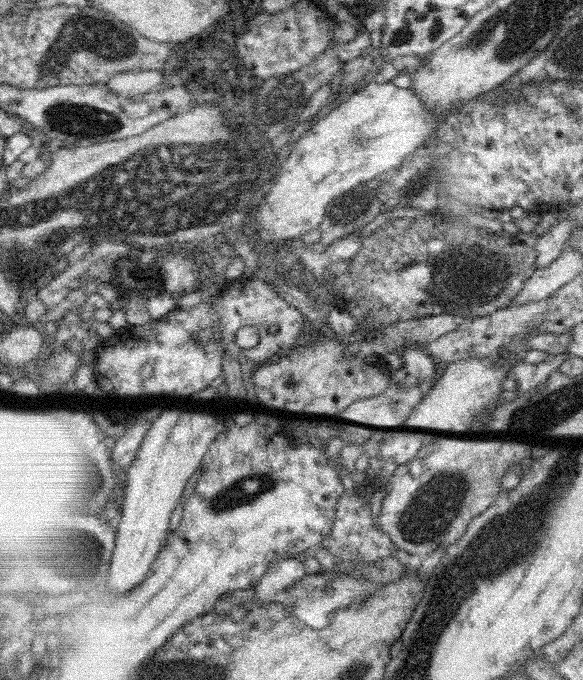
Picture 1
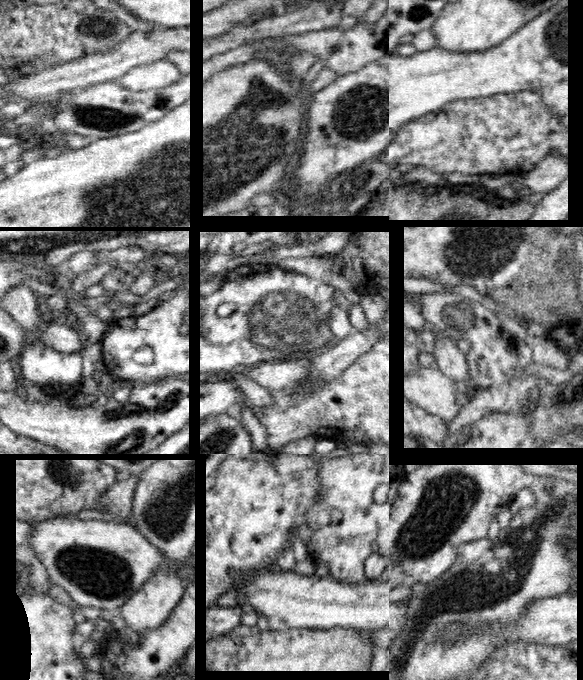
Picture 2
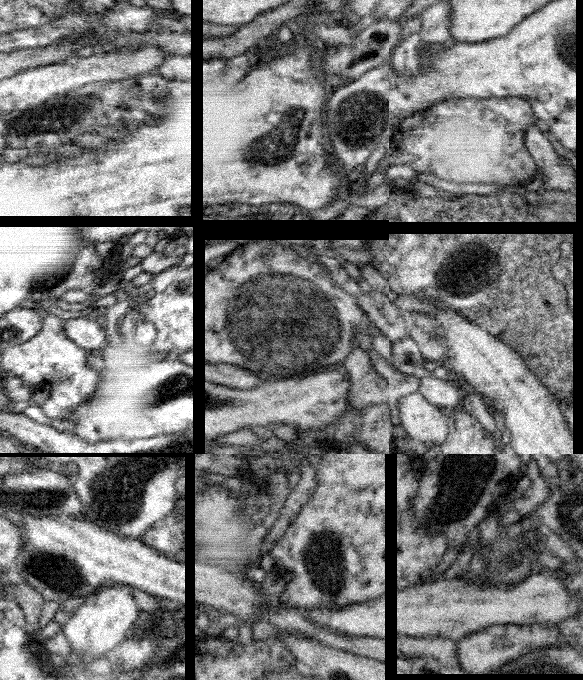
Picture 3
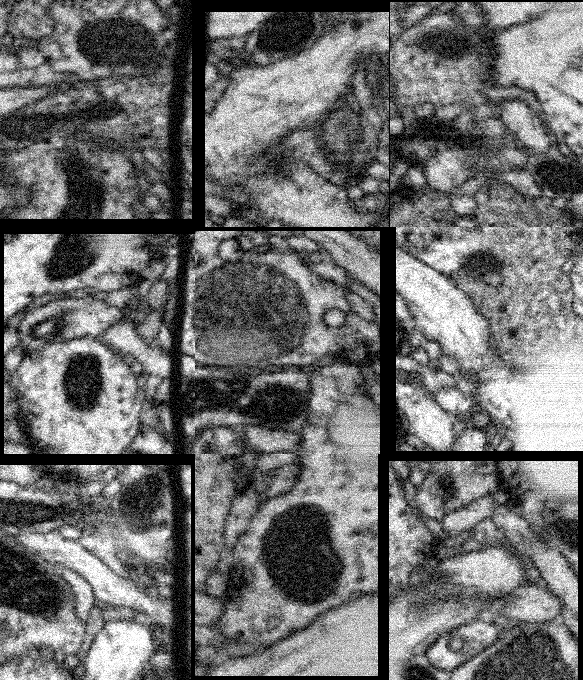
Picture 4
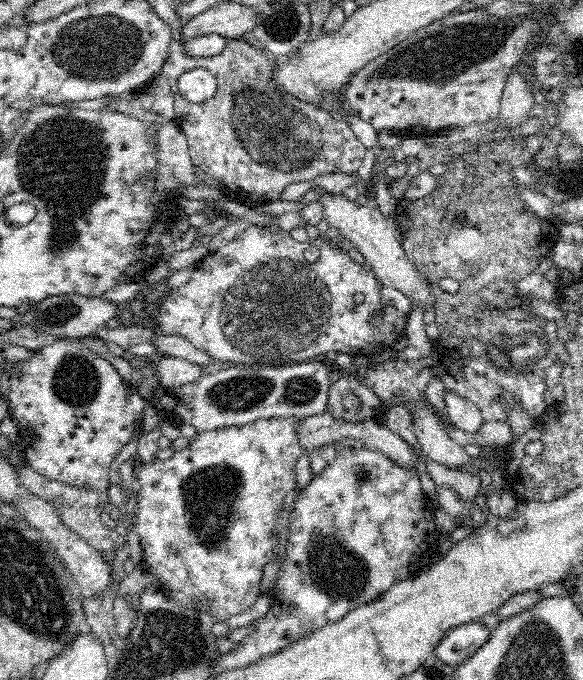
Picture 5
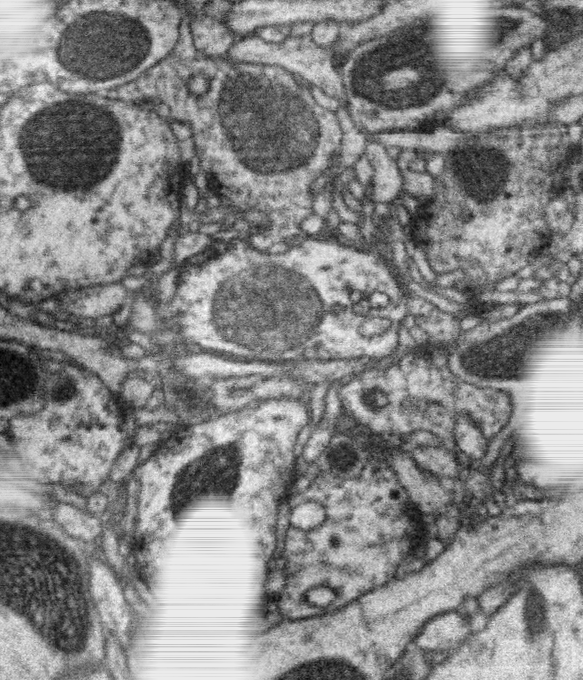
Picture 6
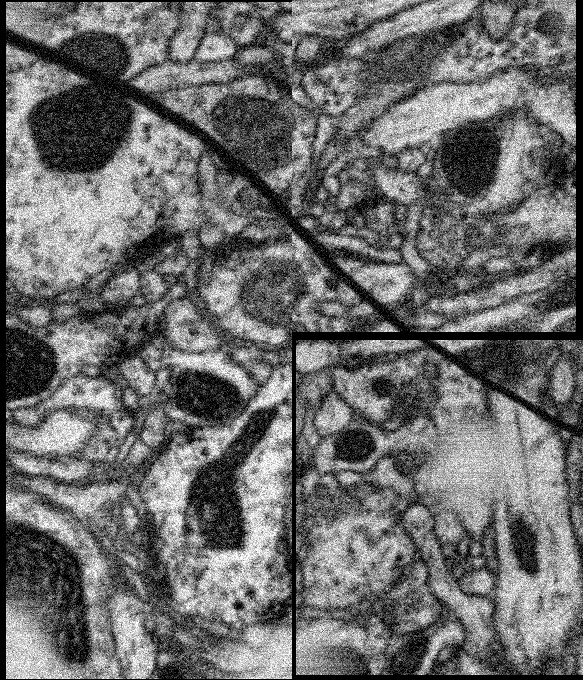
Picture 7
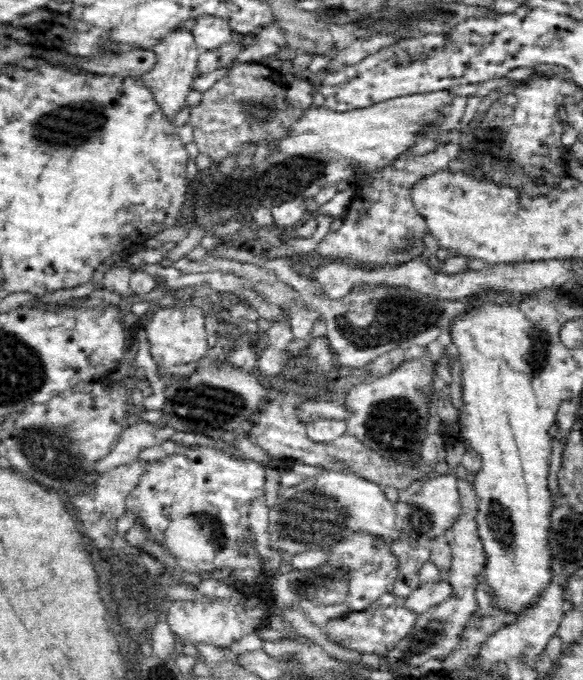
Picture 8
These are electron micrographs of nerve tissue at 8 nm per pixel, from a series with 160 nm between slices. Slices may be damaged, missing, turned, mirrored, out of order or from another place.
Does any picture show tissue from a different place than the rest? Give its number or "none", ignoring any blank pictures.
none

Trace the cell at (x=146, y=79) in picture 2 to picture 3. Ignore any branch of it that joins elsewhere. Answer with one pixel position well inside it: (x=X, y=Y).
(x=185, y=69)

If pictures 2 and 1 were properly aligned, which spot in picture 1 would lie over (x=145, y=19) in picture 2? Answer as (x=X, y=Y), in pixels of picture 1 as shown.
(x=144, y=22)

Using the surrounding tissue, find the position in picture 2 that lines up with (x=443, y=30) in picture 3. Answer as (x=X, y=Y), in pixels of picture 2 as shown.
(x=447, y=25)

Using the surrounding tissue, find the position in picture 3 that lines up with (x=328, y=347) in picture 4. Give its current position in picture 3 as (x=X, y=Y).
(x=365, y=355)

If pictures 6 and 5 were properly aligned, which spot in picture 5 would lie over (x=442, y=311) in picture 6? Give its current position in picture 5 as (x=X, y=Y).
(x=438, y=307)

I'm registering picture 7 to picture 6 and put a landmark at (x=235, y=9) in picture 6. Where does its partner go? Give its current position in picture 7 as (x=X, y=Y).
(x=235, y=24)

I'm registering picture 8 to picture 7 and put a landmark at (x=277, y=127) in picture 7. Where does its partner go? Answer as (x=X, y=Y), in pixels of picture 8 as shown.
(x=280, y=114)

